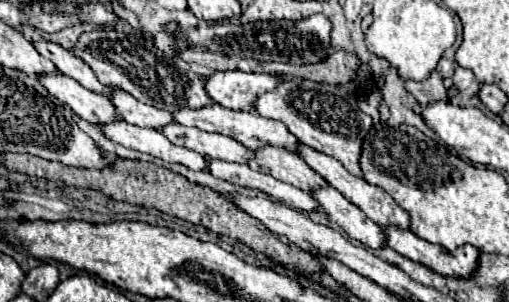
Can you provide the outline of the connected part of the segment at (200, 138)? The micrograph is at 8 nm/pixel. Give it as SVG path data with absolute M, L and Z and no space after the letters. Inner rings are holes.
M170 122L162 128L158 128L158 132L162 132L176 146L184 146L202 156L220 158L226 162L248 162L248 158L250 158L250 150L246 146L242 146L240 142L234 142L232 138L226 138L222 134L202 132L198 128L182 126L176 122Z

